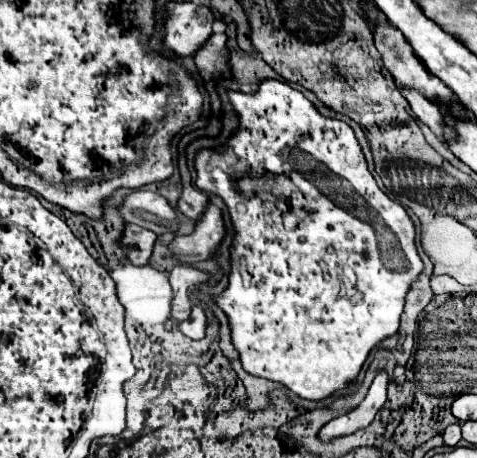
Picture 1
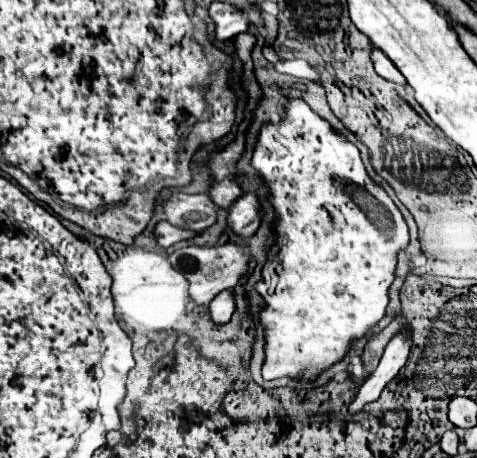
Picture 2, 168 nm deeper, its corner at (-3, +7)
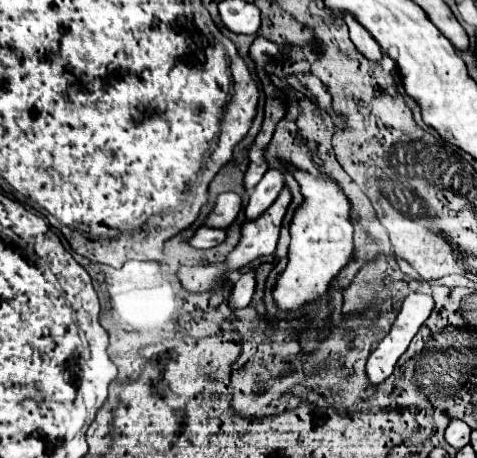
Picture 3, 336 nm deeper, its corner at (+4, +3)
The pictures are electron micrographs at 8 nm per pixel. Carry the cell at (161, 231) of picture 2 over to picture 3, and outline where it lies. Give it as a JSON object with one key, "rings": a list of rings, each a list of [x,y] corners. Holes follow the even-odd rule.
{"rings":[[[199,227],[189,239],[187,243],[197,247],[197,249],[209,249],[213,245],[219,245],[225,239],[225,231],[223,229],[209,229],[209,227]]]}

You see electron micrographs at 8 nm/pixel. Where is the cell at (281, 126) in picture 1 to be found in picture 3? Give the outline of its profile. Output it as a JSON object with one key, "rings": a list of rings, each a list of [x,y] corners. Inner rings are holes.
{"rings":[[[281,161],[281,167],[295,177],[303,195],[303,203],[295,209],[289,223],[289,261],[285,271],[277,275],[277,283],[273,287],[273,299],[277,309],[287,313],[293,309],[303,309],[305,305],[329,295],[333,279],[337,279],[337,275],[355,261],[355,245],[351,221],[353,205],[343,193],[341,185],[327,175],[309,173],[293,163]]]}

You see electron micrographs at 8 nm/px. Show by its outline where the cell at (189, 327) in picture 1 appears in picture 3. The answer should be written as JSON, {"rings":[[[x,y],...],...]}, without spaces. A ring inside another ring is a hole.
{"rings":[[[249,271],[249,273],[243,273],[239,277],[239,281],[233,283],[231,287],[231,293],[229,293],[229,307],[231,309],[243,309],[251,303],[251,297],[253,297],[253,289],[255,289],[255,273]]]}

